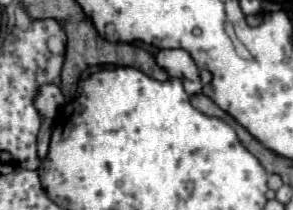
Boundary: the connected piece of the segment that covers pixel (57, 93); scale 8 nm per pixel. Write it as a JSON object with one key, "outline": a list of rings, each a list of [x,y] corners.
{"outline":[[[47,84],[47,86],[41,86],[39,90],[39,96],[35,98],[35,106],[39,110],[41,116],[45,118],[53,118],[59,108],[63,108],[67,102],[63,98],[63,92],[57,84]]]}

